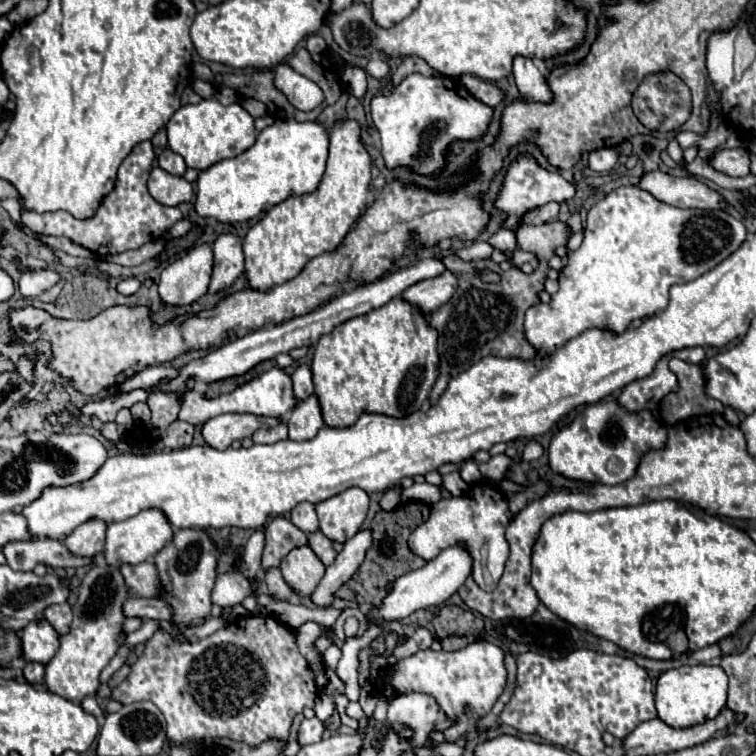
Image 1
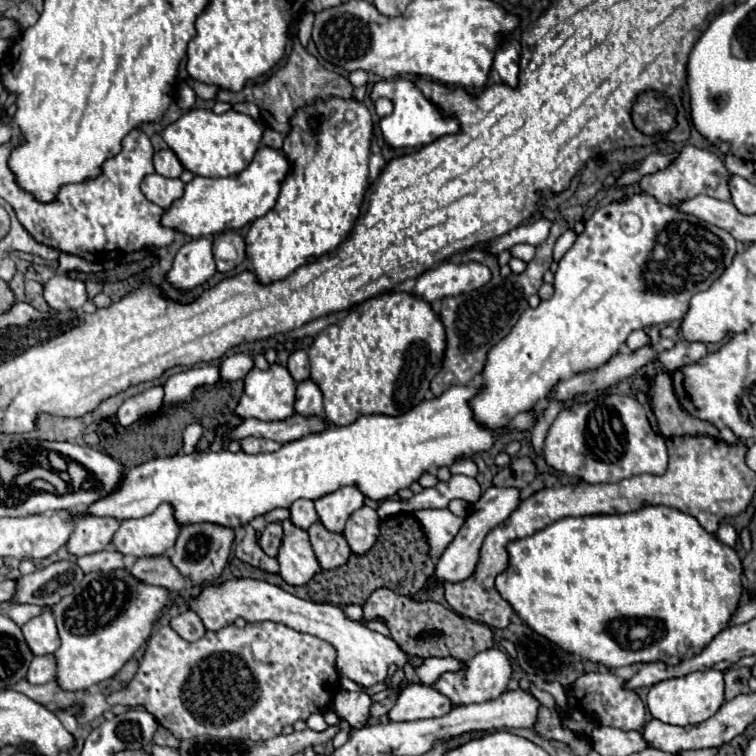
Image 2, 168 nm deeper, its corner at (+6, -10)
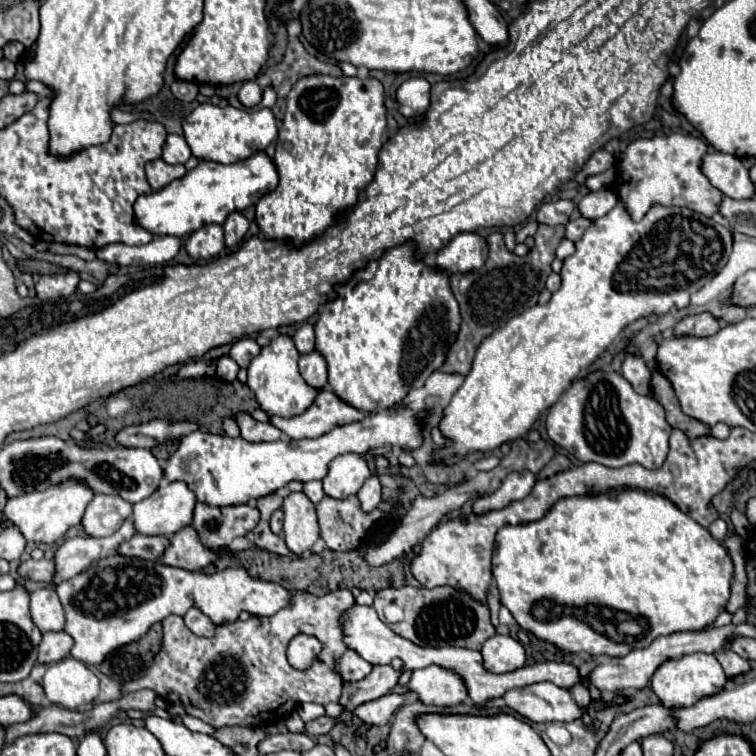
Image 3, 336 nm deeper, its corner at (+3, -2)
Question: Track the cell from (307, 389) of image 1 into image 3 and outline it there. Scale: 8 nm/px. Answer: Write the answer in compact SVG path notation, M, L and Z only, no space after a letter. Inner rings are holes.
M303 323L297 333L293 335L293 341L299 349L299 353L309 353L315 349L315 331L313 331L313 325L311 323Z

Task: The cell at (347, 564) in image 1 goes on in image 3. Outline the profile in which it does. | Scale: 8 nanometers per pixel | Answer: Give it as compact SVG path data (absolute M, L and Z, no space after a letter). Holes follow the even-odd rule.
M377 469L373 471L371 479L367 479L367 483L363 483L357 497L359 497L361 507L363 507L365 513L373 511L383 501L383 497L381 497L381 481L379 481L379 475L377 475Z

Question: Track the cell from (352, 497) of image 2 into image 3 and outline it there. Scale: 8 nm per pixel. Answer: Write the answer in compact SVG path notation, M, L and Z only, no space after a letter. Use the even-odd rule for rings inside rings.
M337 455L323 477L323 491L329 497L343 499L355 495L367 477L371 477L371 469L363 455Z

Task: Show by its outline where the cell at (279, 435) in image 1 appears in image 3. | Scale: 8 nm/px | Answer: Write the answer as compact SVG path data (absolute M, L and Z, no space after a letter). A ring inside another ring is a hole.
M237 413L235 421L241 429L241 437L247 441L277 441L281 439L281 431L271 427L271 423L259 423L249 413Z

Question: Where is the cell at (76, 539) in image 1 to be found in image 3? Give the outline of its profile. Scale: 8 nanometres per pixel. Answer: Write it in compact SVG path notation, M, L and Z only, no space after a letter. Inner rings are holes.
M97 493L83 515L85 533L91 537L113 535L131 515L131 507L133 505L125 499L119 499L119 495Z

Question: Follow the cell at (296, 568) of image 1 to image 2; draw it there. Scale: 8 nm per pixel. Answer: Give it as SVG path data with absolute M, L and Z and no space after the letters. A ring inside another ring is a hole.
M288 519L282 523L284 527L284 537L278 553L278 563L280 563L280 577L288 585L304 585L308 579L312 579L316 573L320 573L320 565L316 561L316 555L310 547L308 533L294 527Z

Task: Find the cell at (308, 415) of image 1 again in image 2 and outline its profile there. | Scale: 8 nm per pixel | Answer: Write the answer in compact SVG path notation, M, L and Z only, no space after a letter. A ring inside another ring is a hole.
M310 379L298 385L294 411L296 411L296 415L302 415L306 419L322 415L322 393L320 393L318 385L312 383Z

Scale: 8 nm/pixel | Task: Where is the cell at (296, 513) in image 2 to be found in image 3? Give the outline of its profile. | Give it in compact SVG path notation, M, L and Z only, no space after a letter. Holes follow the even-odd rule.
M311 481L311 483L305 483L305 487L303 487L303 493L317 505L323 497L325 497L325 493L323 493L323 485L321 485L321 481Z

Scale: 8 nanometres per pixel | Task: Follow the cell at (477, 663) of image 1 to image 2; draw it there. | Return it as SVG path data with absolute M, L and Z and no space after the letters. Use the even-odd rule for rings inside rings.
M488 649L464 661L464 667L460 671L448 671L448 675L440 675L440 679L436 679L432 687L436 687L436 691L448 697L452 707L458 707L458 705L484 703L488 699L496 699L496 695L502 695L506 691L510 675L512 675L512 665L508 657L500 649Z

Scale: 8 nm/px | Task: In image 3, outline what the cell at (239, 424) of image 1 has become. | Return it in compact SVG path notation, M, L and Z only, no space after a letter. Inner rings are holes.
M325 389L303 415L291 419L271 417L271 423L291 439L303 439L325 435L327 431L331 431L331 427L339 427L339 423L355 423L359 419L365 419L367 415L373 413L359 411L349 403L343 403L343 399L339 399L331 389Z

